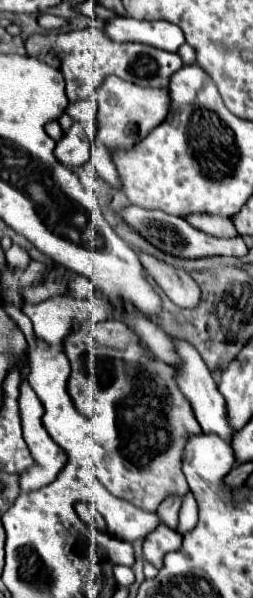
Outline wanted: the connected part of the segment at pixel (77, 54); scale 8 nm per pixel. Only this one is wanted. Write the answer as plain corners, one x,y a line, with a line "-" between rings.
109,19
106,25
100,29
87,27
82,30
61,33
61,35
31,35
25,43
27,53
31,57
35,57
43,51
49,51
49,49
55,49
59,53
61,71
63,71
63,77
65,77
66,95
71,101
65,109
65,113
73,103
81,103
81,101
88,99
96,101
98,108
95,109
90,108
90,101
87,101
85,113
83,113
83,117
79,117
79,121
75,121
73,115
69,116
73,118
74,123
85,125
87,135
91,137
91,145
96,144
104,147
105,144
99,139
99,119
97,119
99,117
99,95
101,95
99,85
103,83
103,79
107,75
119,75
125,81
131,81
131,83
137,83
137,85
143,85
143,87
167,87
169,77
183,65
181,57
177,53
161,51
161,49
149,47
149,45
143,45
143,43
115,43
115,41
111,41
105,35
107,23
109,23

